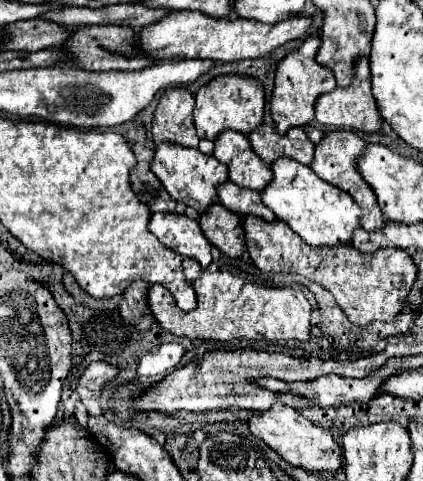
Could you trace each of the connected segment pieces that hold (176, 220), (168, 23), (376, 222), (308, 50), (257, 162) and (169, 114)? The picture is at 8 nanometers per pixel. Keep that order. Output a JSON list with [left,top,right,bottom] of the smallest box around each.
[[150,212,212,268],[140,12,312,62],[310,130,386,232],[270,36,336,134],[214,130,272,192],[152,88,198,148]]

